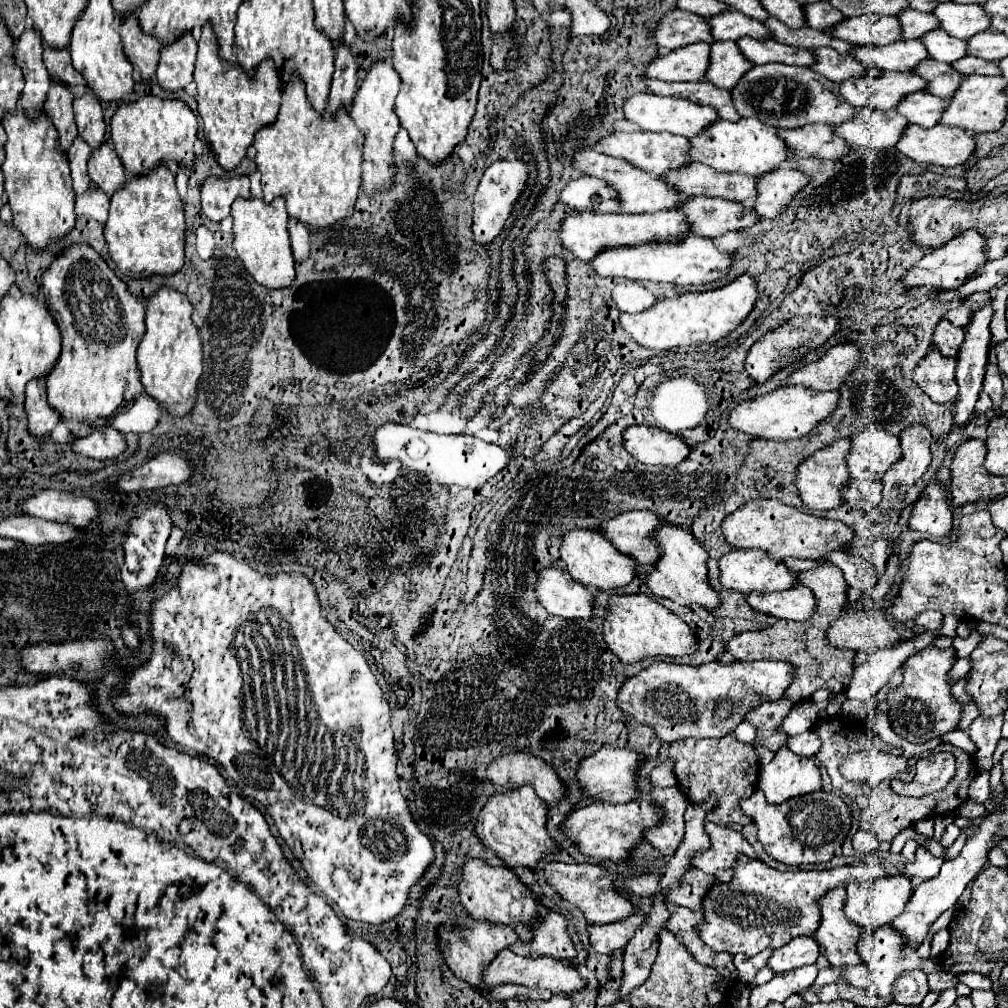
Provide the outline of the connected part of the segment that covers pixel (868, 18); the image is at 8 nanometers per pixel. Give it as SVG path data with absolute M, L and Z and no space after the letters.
M858 15L826 29L830 37L838 37L852 45L888 45L900 39L900 25L896 17L884 15Z

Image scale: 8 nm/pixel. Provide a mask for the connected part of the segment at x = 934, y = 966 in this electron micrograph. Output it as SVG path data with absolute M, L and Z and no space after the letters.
M888 925L884 927L878 927L874 929L872 933L868 933L866 929L860 931L860 941L858 941L858 953L864 957L864 961L868 961L868 967L872 971L872 981L878 989L878 995L884 997L888 1003L892 1003L892 983L894 979L902 973L902 971L908 970L921 970L927 975L930 973L936 973L936 971L941 971L941 964L938 959L930 957L930 959L922 959L918 957L916 953L912 955L906 955L904 959L900 959L900 949L904 945L904 939Z

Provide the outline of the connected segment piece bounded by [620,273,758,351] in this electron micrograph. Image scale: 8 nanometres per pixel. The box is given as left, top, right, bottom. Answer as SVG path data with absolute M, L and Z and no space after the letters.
M744 273L718 289L682 293L676 299L658 301L642 313L620 313L620 323L638 345L656 351L666 351L678 345L714 343L740 325L740 321L752 311L756 295L756 279L752 279L750 273Z

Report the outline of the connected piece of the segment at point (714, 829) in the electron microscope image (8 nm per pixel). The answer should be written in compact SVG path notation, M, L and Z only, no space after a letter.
M710 821L704 823L704 831L710 837L710 849L696 853L692 857L692 865L714 875L718 881L730 881L732 865L740 853L756 857L752 845L740 833Z

